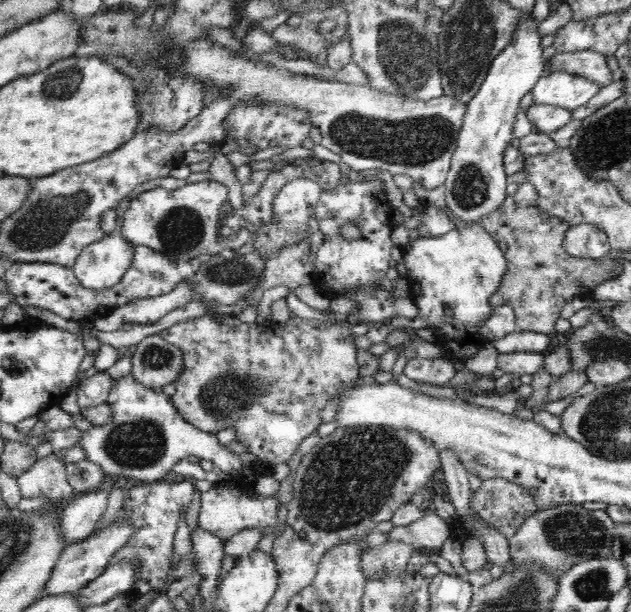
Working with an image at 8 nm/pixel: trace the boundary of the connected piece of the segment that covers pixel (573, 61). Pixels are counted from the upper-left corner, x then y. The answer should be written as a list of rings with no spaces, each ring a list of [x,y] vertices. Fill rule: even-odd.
[[[594,51],[557,53],[548,62],[549,71],[564,71],[593,81],[598,87],[606,87],[613,81],[612,73],[603,54]]]

